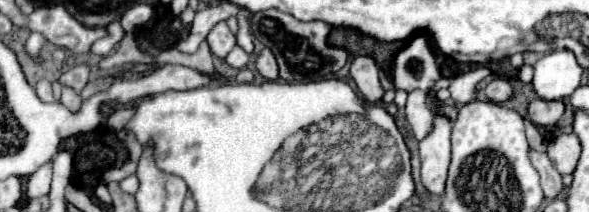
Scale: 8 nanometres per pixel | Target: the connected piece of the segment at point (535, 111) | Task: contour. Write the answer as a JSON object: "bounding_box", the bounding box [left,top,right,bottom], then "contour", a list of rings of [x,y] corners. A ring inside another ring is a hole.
{"bounding_box":[529,99,565,127],"contour":[[[535,99],[529,105],[529,117],[535,125],[543,127],[553,127],[565,111],[563,101],[545,101],[545,99]]]}

